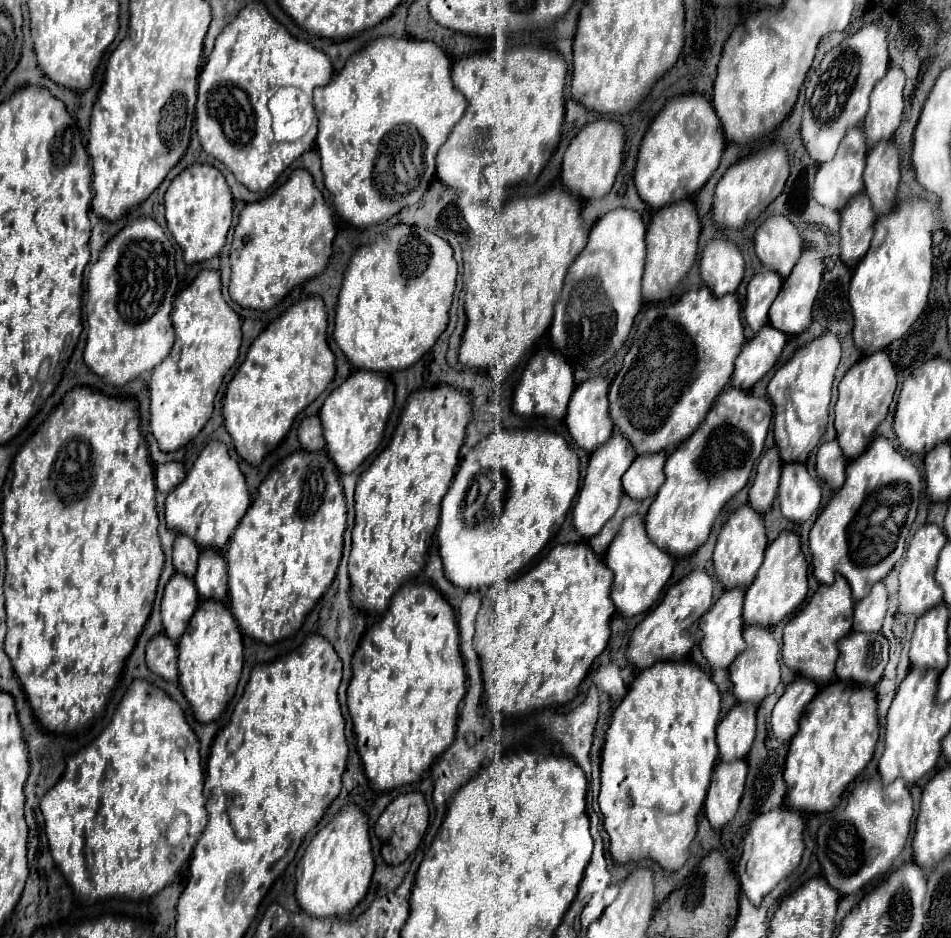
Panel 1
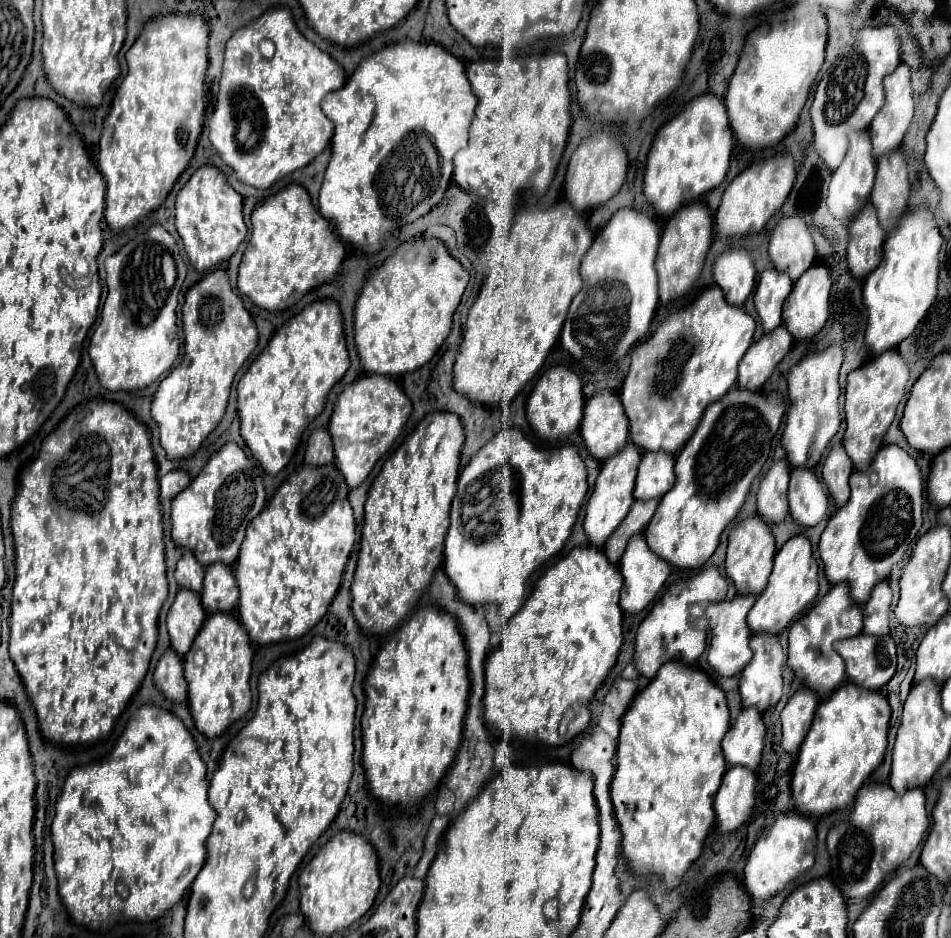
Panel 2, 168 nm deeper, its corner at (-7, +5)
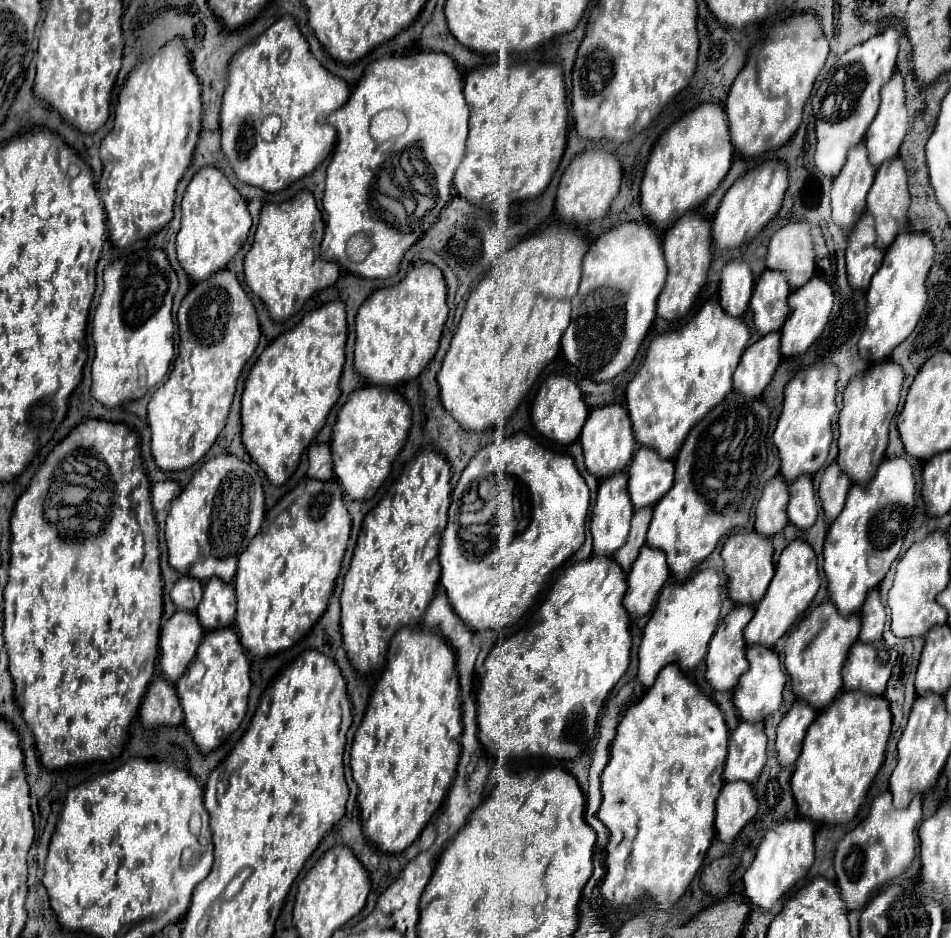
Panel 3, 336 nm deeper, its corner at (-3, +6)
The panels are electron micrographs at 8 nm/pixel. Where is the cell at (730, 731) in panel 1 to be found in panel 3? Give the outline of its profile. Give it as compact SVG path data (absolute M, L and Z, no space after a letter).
M741 722L729 738L729 754L725 762L725 780L757 782L767 760L767 736L763 722Z

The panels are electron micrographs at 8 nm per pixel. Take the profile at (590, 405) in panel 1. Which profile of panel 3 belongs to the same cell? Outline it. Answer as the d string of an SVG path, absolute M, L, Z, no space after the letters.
M607 404L607 406L591 410L579 440L585 454L585 466L597 478L607 478L611 474L623 472L633 458L635 438L633 438L629 414L621 404Z

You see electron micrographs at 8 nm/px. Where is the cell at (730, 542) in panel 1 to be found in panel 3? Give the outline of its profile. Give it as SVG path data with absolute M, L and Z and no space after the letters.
M749 532L749 534L731 534L723 546L723 562L725 562L725 574L727 574L727 594L735 604L757 604L765 592L767 586L775 574L773 564L773 544L769 538Z

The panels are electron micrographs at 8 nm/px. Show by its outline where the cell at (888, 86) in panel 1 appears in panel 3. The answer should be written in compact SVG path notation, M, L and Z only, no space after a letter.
M895 72L893 78L881 90L879 112L865 134L869 160L873 162L875 168L881 166L881 162L897 158L907 128L909 128L909 118L905 108L903 76Z

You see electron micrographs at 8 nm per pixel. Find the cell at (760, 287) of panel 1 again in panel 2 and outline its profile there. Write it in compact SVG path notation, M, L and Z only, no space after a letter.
M767 269L761 273L753 301L765 333L781 325L781 305L791 293L791 287L793 287L793 281L783 271Z

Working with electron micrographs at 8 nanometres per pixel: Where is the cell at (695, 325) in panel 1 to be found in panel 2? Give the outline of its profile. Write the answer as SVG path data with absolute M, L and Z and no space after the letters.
M717 285L705 289L695 303L681 311L671 311L655 329L655 333L631 355L631 369L623 381L619 391L621 405L625 407L625 415L629 415L629 435L631 441L645 451L667 451L679 453L687 443L689 435L697 429L697 423L707 405L715 403L729 391L729 387L737 381L737 367L743 359L745 351L753 343L755 321L743 307L729 307L725 297Z

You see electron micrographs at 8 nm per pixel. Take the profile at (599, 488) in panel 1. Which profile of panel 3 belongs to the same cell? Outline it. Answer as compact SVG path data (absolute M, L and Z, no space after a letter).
M613 474L609 478L601 480L597 502L591 514L591 534L593 534L593 554L601 554L611 558L625 542L631 530L631 518L633 518L633 504L627 490L627 474Z

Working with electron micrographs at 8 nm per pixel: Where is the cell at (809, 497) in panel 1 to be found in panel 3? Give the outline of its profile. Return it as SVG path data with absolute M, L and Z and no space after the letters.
M809 476L797 478L793 484L789 484L789 522L795 524L801 530L807 530L817 520L817 498L813 490L813 482Z

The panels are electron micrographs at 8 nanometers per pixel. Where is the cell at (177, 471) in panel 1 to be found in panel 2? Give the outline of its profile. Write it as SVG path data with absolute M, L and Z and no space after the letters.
M175 469L175 471L165 473L165 475L161 475L161 479L159 479L161 497L163 497L163 499L171 499L171 497L175 497L179 491L183 491L189 483L191 483L191 477L189 477L189 473L183 471L183 469Z

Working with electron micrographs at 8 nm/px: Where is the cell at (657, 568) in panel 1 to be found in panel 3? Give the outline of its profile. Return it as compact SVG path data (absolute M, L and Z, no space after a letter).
M643 546L639 558L635 560L627 576L629 588L623 598L623 606L629 612L629 616L641 618L653 608L655 598L661 586L665 584L667 576L669 576L669 568L665 562L665 552Z

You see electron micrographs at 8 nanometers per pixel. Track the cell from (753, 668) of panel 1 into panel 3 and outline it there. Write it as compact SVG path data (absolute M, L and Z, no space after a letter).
M749 646L747 648L747 660L749 670L739 678L739 684L733 690L733 704L737 710L737 716L745 722L763 722L769 714L773 714L781 706L781 692L785 686L785 672L781 668L779 656L765 646Z

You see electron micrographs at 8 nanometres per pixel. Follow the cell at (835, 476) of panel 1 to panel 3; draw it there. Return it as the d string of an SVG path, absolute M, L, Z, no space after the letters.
M837 462L825 468L825 474L819 486L819 498L823 504L823 516L825 516L827 526L831 526L833 520L841 514L849 486L851 486L851 480L837 466Z

